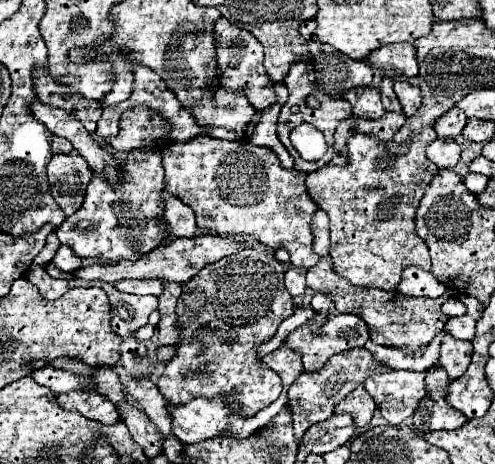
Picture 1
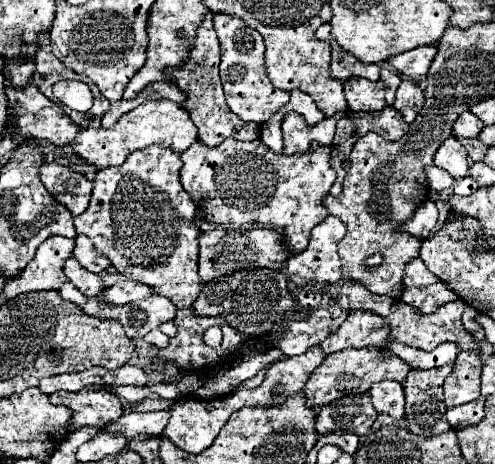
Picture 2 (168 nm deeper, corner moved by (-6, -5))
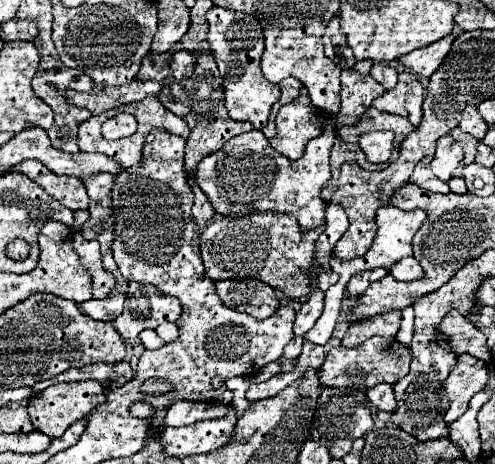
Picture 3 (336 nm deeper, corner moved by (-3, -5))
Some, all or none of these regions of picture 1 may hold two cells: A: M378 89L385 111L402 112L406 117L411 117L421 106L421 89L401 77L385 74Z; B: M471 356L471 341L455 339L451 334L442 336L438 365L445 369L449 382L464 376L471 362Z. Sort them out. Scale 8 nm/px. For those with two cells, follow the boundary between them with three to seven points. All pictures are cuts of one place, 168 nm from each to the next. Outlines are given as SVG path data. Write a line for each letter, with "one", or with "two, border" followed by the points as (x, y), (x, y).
A: two, border (395, 78), (393, 81), (393, 91), (402, 111)
B: one

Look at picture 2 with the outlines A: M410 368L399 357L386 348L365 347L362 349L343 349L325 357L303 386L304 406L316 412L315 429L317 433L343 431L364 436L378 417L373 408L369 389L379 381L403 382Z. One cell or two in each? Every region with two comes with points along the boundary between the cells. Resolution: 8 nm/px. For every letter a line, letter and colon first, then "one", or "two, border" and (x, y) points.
A: two, border (367, 392), (346, 395), (324, 405), (316, 412)

